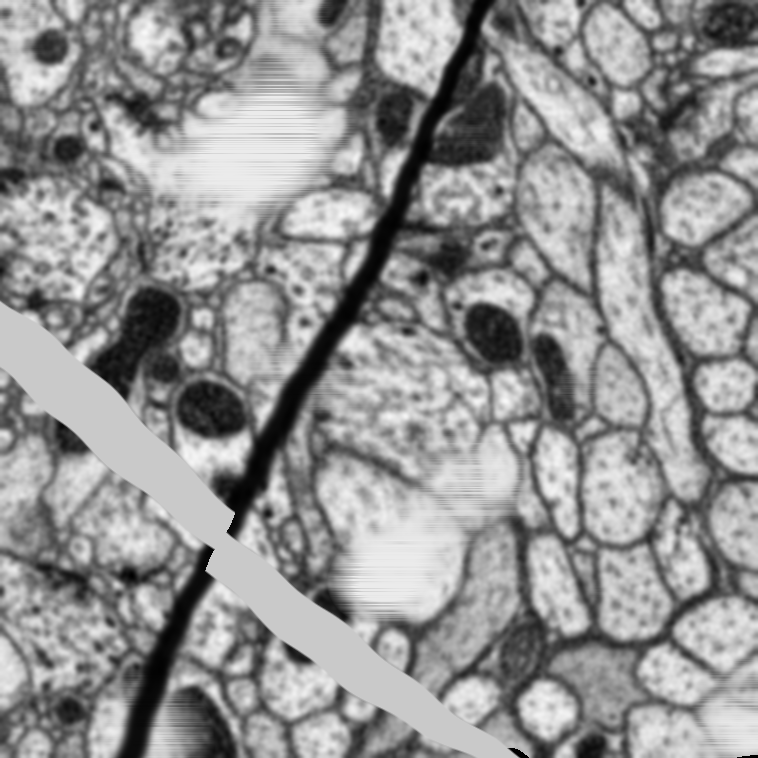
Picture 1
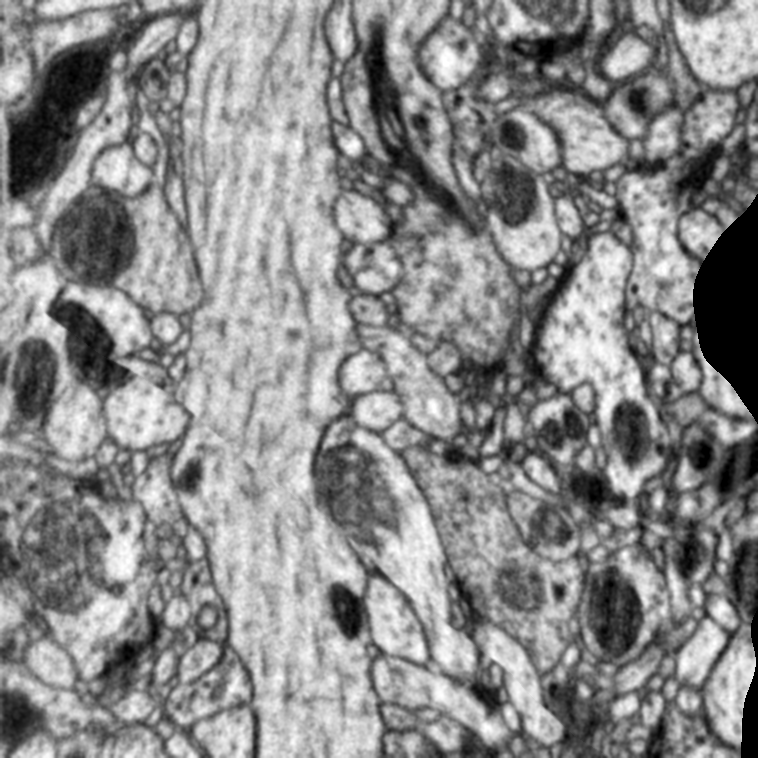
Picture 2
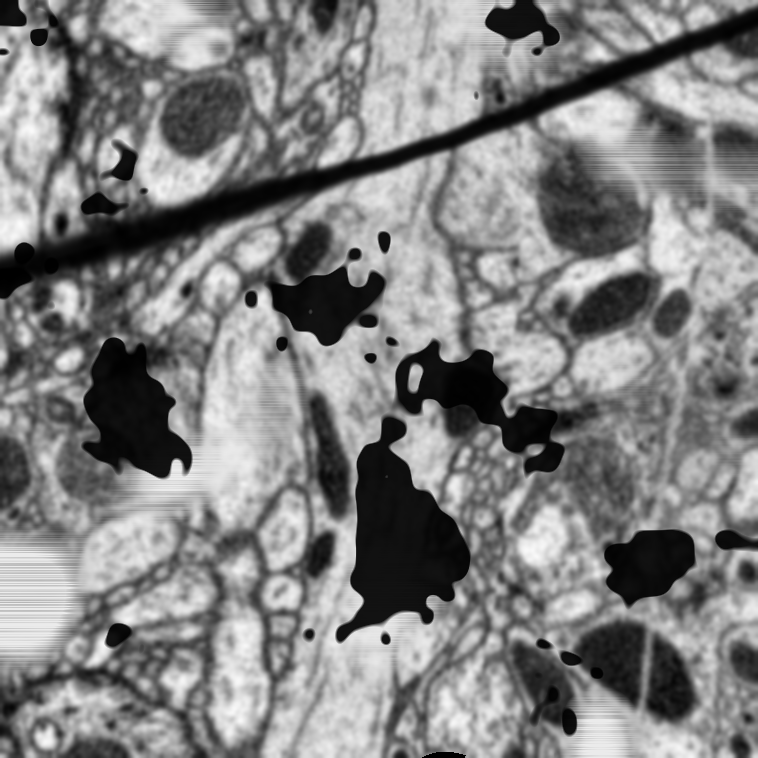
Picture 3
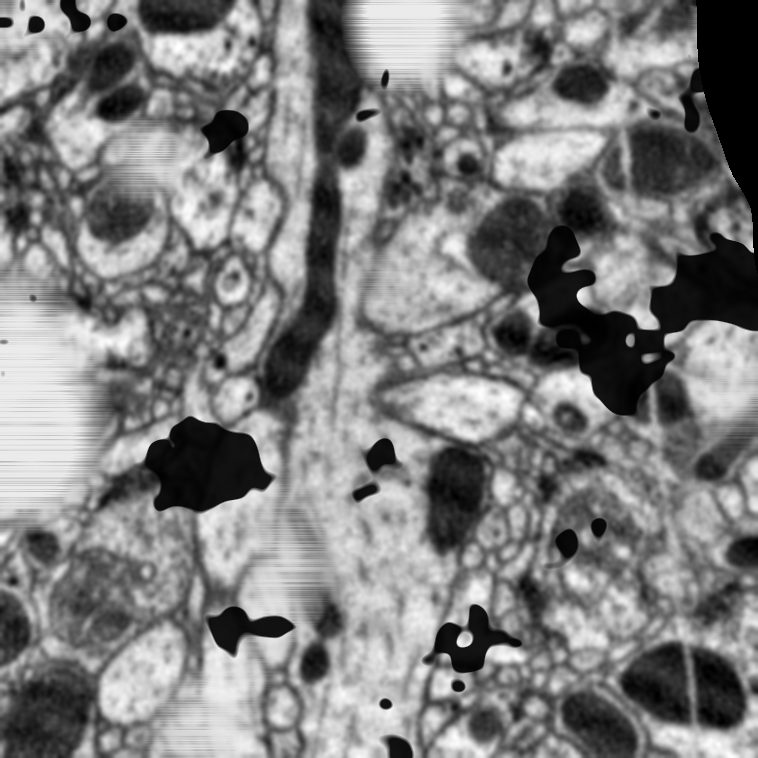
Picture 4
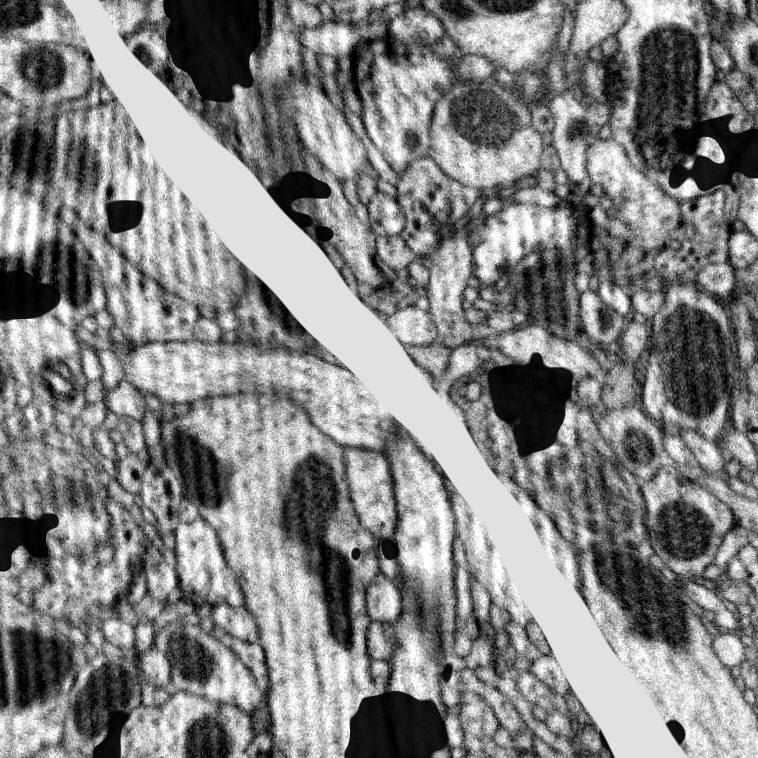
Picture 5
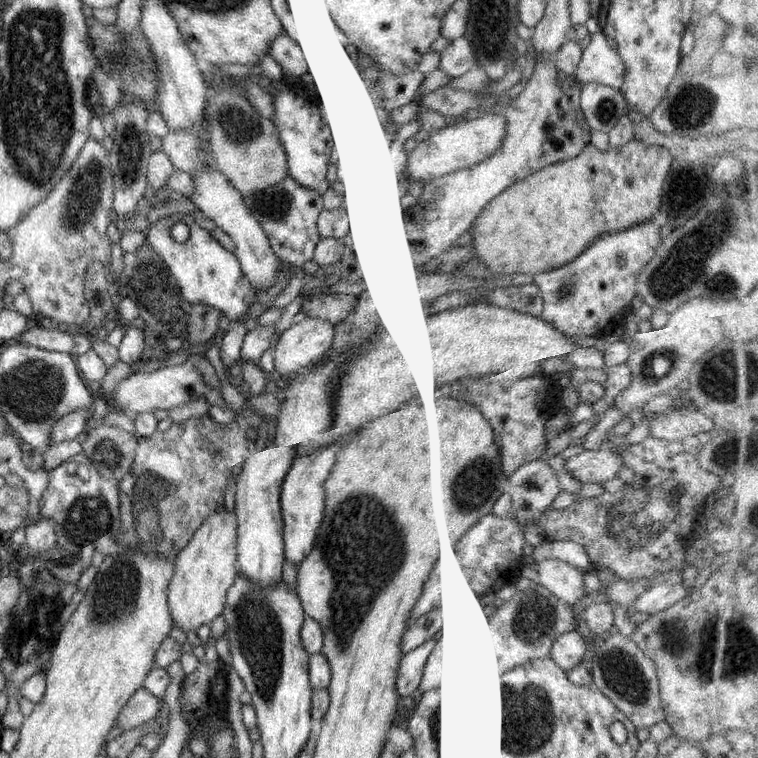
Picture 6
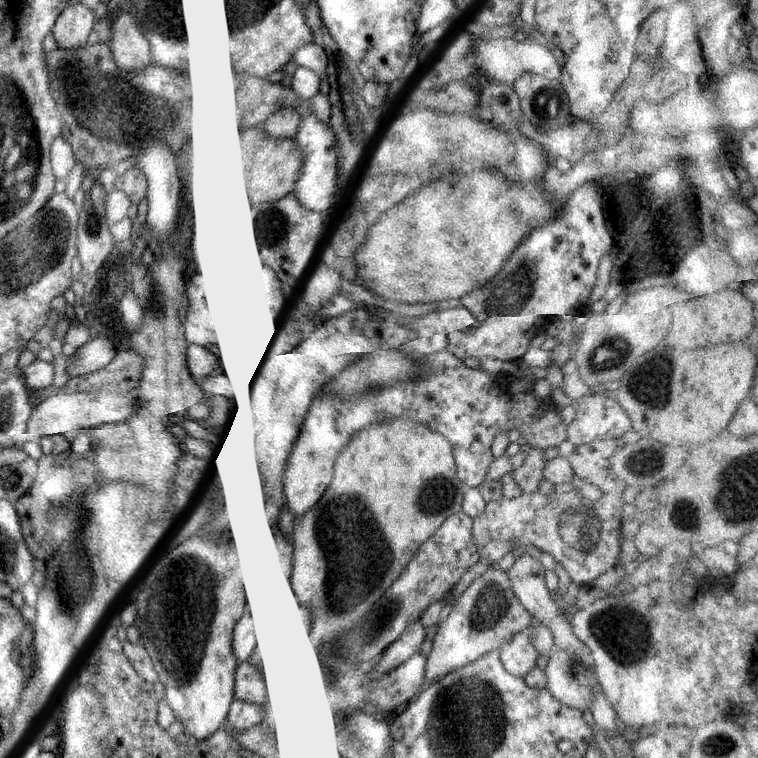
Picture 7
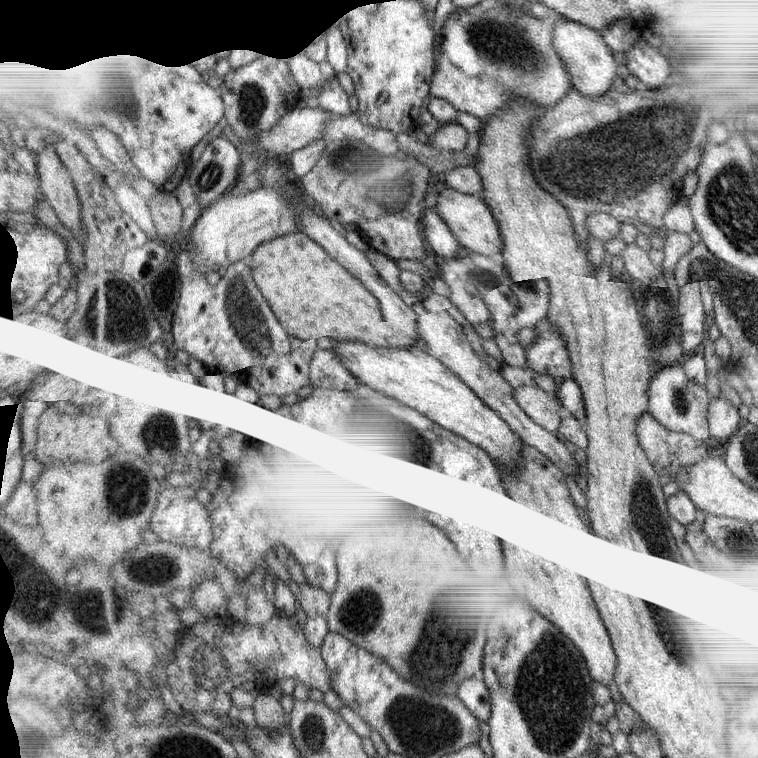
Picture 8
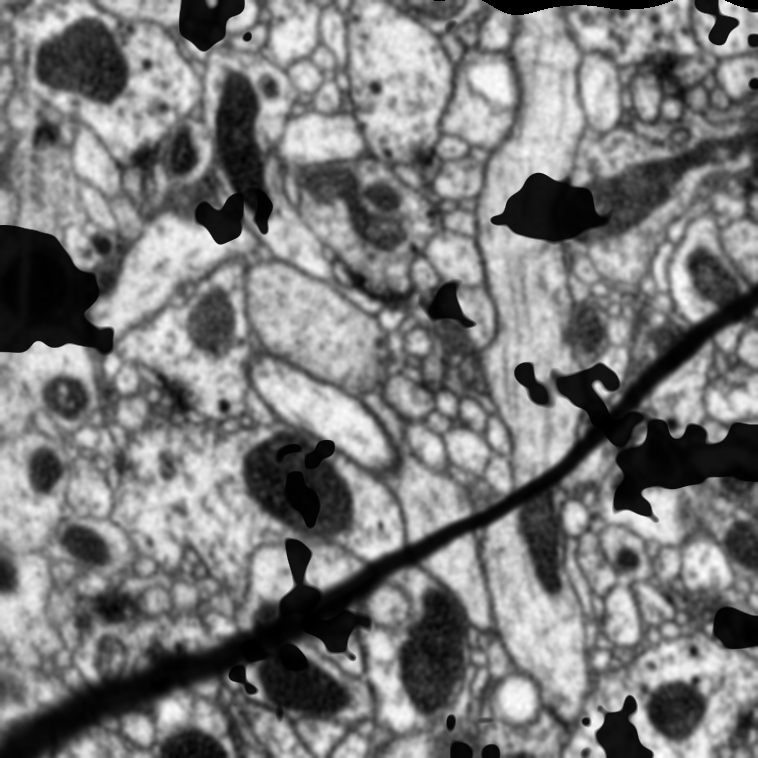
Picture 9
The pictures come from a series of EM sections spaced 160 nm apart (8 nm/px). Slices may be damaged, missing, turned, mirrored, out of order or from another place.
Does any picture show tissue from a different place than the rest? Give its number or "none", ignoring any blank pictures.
1

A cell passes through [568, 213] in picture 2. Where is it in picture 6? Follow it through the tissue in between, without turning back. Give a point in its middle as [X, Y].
[46, 254]

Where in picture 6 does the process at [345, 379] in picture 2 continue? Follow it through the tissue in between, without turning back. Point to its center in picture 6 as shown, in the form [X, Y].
[303, 344]

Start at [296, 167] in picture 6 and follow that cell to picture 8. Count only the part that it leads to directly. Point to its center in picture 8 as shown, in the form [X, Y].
[441, 238]

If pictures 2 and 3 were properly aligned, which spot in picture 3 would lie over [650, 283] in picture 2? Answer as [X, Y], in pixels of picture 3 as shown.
[11, 230]

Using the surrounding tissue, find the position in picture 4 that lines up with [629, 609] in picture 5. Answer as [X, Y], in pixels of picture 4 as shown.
[65, 721]

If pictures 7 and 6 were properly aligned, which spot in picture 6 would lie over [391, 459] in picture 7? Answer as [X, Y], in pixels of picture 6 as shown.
[409, 465]

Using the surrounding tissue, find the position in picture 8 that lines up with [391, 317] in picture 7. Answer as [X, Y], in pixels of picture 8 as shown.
[389, 363]

